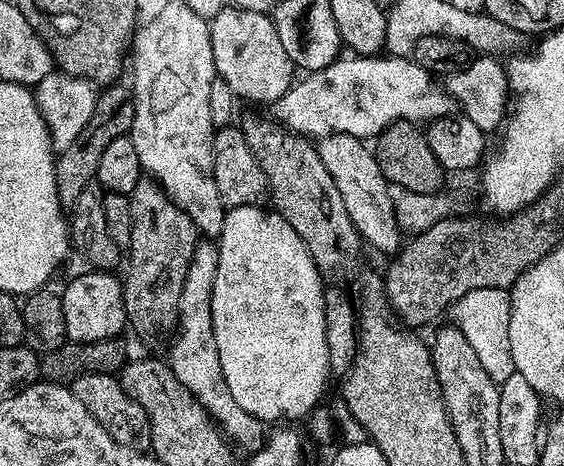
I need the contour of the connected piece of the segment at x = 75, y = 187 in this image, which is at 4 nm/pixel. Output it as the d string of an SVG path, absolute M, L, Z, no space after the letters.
M115 83L103 88L98 94L98 102L94 108L92 119L76 135L76 140L72 142L72 147L57 158L54 170L56 171L56 191L60 203L64 207L73 207L76 199L80 199L80 191L88 187L90 181L95 180L100 167L100 155L104 155L104 150L108 148L108 143L112 139L124 137L129 134L132 123L134 122L134 94L129 88L126 89L122 83Z

